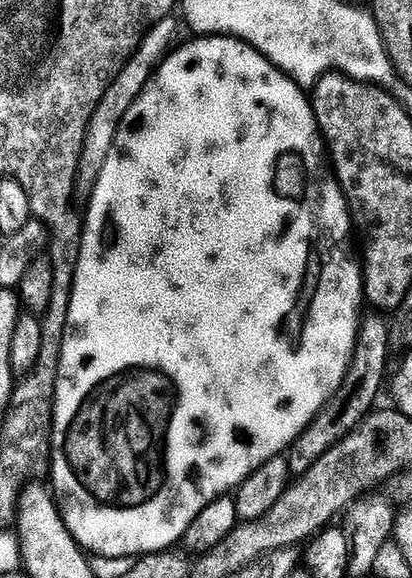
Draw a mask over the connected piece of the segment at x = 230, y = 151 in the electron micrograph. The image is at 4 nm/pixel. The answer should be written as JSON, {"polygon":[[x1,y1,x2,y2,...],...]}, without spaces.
{"polygon":[[224,35,191,38,191,43,183,42,175,46,170,54,162,60,157,71,151,75,148,85,136,97,132,109,124,113,124,121,118,127,116,137,109,144,108,157,101,170,98,171,94,182,94,193,90,197,90,208,86,211,86,223,82,233,82,247,78,258,78,268,74,274,74,288,68,309,68,325,66,336,62,342,62,356,58,380,54,386,54,425,52,428,52,455,54,451,54,483,52,494,58,500,58,509,62,513,62,520,72,533,72,537,83,551,103,560,112,558,141,557,153,555,155,551,165,551,173,548,186,534,186,530,200,516,206,506,212,505,222,496,229,496,249,475,256,473,260,465,272,461,278,455,289,452,292,444,308,429,308,425,318,416,322,406,329,401,336,389,344,381,354,356,354,346,358,340,358,325,363,318,364,310,364,267,356,254,356,247,350,244,352,235,352,220,350,218,350,204,342,186,338,184,338,177,332,170,331,160,328,158,326,140,318,128,314,116,313,102,307,92,299,87,294,80,289,79,280,68,241,39]]}

